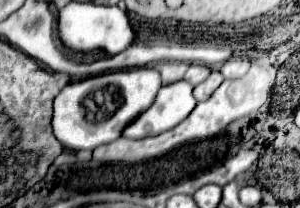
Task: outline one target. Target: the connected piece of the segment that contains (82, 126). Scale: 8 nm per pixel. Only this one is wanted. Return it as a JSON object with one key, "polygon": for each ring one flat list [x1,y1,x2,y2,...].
{"polygon":[[139,67,103,73,67,83,53,102,52,129,59,143,71,151,89,149,115,141,121,131,143,111,147,111,161,87,157,69]]}

